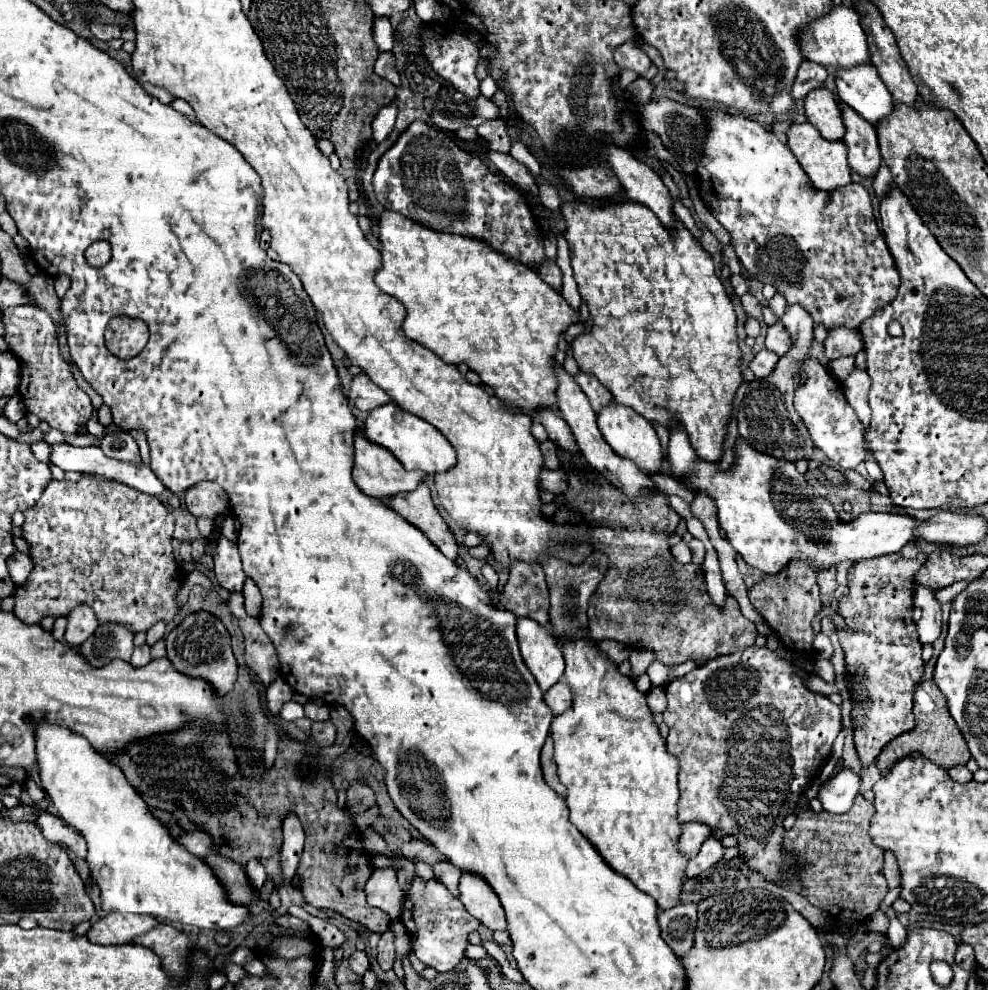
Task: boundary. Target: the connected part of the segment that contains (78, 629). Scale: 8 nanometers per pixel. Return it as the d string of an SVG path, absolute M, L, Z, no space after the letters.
M75 606L67 616L65 642L71 646L79 646L97 630L97 626L97 618L89 606Z

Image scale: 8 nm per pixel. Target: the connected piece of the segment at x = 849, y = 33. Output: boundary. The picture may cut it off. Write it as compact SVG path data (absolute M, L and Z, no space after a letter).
M833 4L829 14L817 18L815 22L809 22L803 30L799 30L799 42L801 42L803 58L823 66L851 68L869 62L869 48L867 48L865 32L859 24L859 14L847 6Z

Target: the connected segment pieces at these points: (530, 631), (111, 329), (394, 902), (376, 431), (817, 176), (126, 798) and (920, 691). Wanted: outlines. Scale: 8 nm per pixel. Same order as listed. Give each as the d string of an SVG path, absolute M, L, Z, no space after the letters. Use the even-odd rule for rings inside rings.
M517 618L517 640L521 656L535 676L539 688L547 692L563 676L563 652L551 632L529 618Z
M117 316L109 322L105 330L105 346L111 350L121 360L129 360L137 356L149 338L149 330L145 322L139 318L127 318L127 316Z
M375 868L371 878L367 880L365 892L367 892L367 902L371 906L377 906L389 914L391 924L399 920L405 892L401 890L393 868Z
M393 402L369 412L369 416L363 424L363 434L369 442L387 448L405 466L405 470L423 470L427 474L439 474L439 472L453 468L453 464L457 460L453 446L435 426L401 410Z
M793 122L787 130L787 146L795 154L797 162L809 176L811 184L817 190L833 192L839 186L845 186L851 182L851 170L847 166L847 146L845 142L831 142L825 140L809 122Z
M35 722L35 750L37 750L37 766L43 790L51 796L59 816L75 826L83 838L87 840L89 854L87 864L91 868L91 876L95 884L101 888L103 912L137 912L151 914L169 922L183 922L197 928L207 930L233 930L249 918L249 910L245 906L235 906L227 900L225 888L217 882L215 874L201 862L189 854L181 844L177 844L167 828L149 814L143 798L133 790L133 786L123 776L121 768L111 764L103 754L95 752L93 746L69 728Z
M925 680L917 686L917 700L913 704L913 710L915 710L915 728L911 732L905 732L901 734L897 740L889 742L883 752L881 752L881 758L877 760L877 768L879 772L887 772L893 764L897 764L901 758L907 758L911 754L921 754L925 758L929 758L931 762L935 762L937 766L941 766L943 770L951 770L953 766L957 764L967 764L971 754L969 754L969 748L963 740L963 734L959 732L957 724L953 722L951 714L949 714L949 708L947 708L947 702L945 702L945 696L941 694L941 690L937 688L937 684L933 680ZM921 696L927 700L929 706L923 706L921 702Z

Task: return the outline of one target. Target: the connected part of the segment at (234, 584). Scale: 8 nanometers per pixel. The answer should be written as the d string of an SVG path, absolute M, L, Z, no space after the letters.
M223 534L217 538L217 550L213 554L215 558L215 578L221 588L227 592L241 592L245 584L245 572L241 568L241 558L237 544L227 540Z

